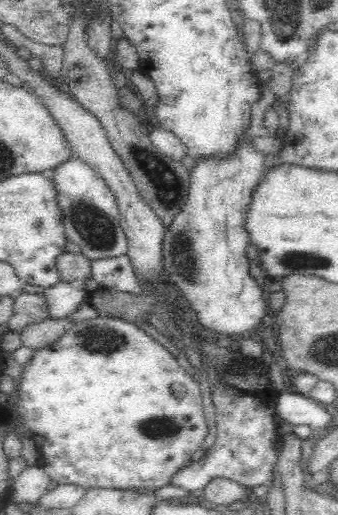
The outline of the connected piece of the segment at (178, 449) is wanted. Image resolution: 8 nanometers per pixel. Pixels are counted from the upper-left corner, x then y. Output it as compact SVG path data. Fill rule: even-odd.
M101 315L98 318L81 320L68 325L65 334L51 344L36 352L33 360L23 369L20 399L17 402L23 414L28 430L26 435L35 442L39 450L39 463L51 480L61 484L76 484L86 488L137 488L152 490L172 484L175 474L185 468L191 461L193 452L197 452L207 432L203 405L201 405L201 388L194 378L179 365L177 358L161 342L154 340L140 325L121 317L109 318Z

